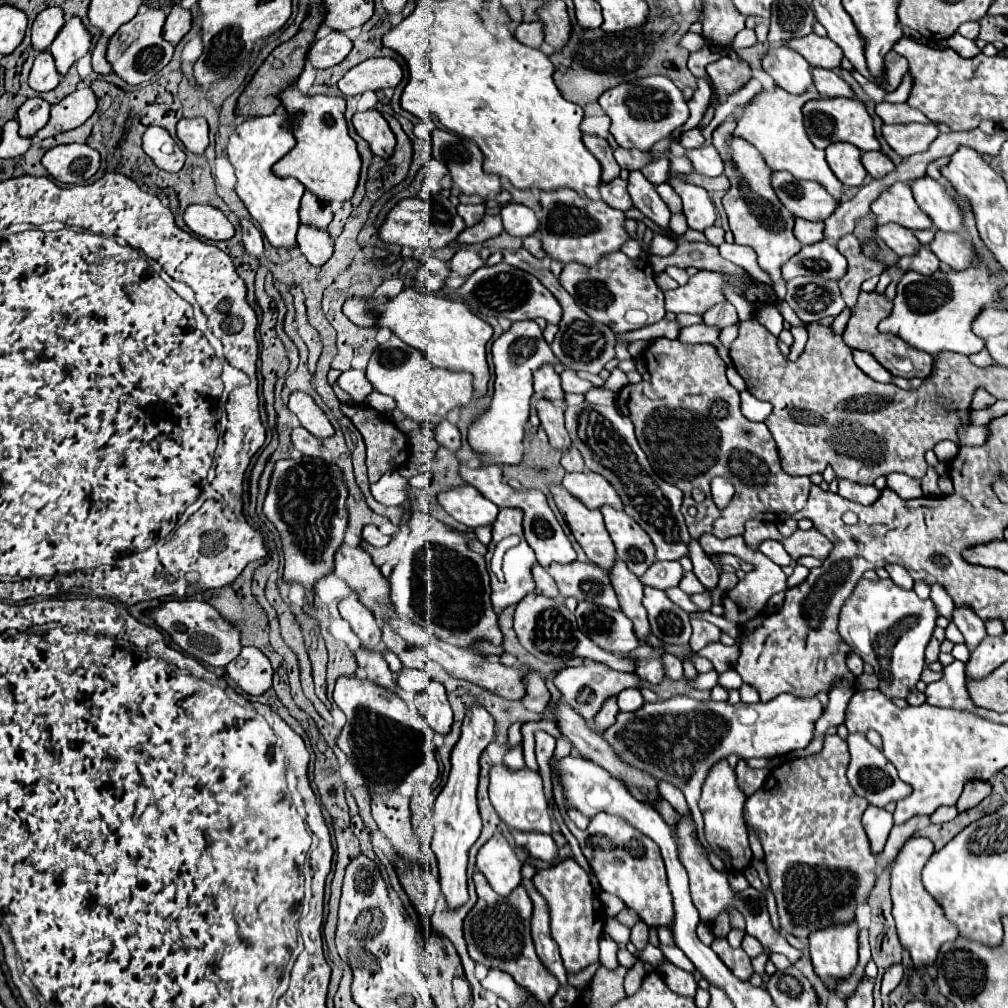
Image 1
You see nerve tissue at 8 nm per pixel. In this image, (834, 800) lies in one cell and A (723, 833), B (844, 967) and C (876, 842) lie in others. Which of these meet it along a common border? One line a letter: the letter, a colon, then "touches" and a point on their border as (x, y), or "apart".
A: touches (742, 811)
B: touches (828, 926)
C: touches (865, 831)

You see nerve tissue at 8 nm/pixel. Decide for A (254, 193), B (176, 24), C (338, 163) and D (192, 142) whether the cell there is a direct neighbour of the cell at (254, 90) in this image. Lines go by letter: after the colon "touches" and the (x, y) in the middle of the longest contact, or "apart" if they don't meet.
A: touches (263, 115)
B: apart
C: touches (280, 92)
D: apart

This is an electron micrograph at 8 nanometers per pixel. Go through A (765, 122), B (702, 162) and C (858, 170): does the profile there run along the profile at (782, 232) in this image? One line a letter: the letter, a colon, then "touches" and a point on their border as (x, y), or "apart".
A: touches (752, 145)
B: touches (719, 156)
C: apart

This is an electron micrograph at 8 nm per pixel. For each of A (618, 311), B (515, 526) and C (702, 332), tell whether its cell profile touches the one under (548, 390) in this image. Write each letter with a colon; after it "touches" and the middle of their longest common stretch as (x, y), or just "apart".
A: apart
B: apart
C: apart

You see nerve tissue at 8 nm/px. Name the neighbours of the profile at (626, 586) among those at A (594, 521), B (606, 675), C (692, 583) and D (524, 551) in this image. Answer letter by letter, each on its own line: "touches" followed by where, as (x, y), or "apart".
A: touches (611, 565)
B: apart
C: apart
D: apart

